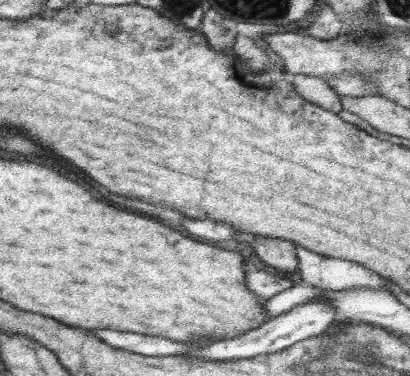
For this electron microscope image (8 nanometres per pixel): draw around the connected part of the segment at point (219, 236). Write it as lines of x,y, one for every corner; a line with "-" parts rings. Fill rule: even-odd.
182,215
179,220
180,226
178,228
184,228
188,232
190,238
194,240
232,240
235,238
235,234
239,232
232,225
215,221
214,219
195,219
188,215

